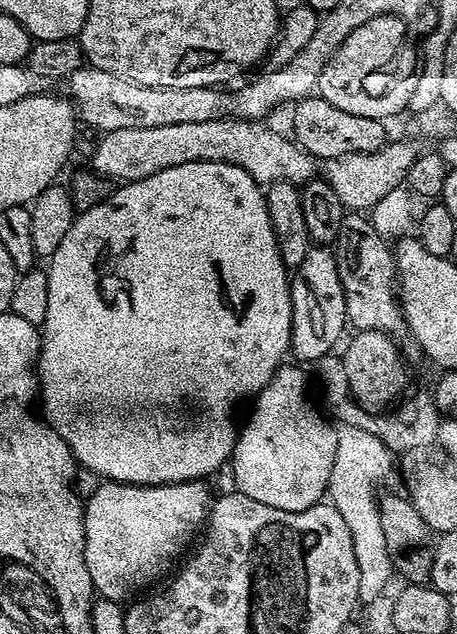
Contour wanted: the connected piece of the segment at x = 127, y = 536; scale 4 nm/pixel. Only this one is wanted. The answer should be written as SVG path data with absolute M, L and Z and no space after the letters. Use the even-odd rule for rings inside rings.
M199 480L178 484L105 482L102 485L85 504L87 574L91 574L94 589L104 599L121 602L124 596L140 593L145 590L140 588L155 583L174 567L173 559L189 543L192 545L202 531L211 507L211 495Z

